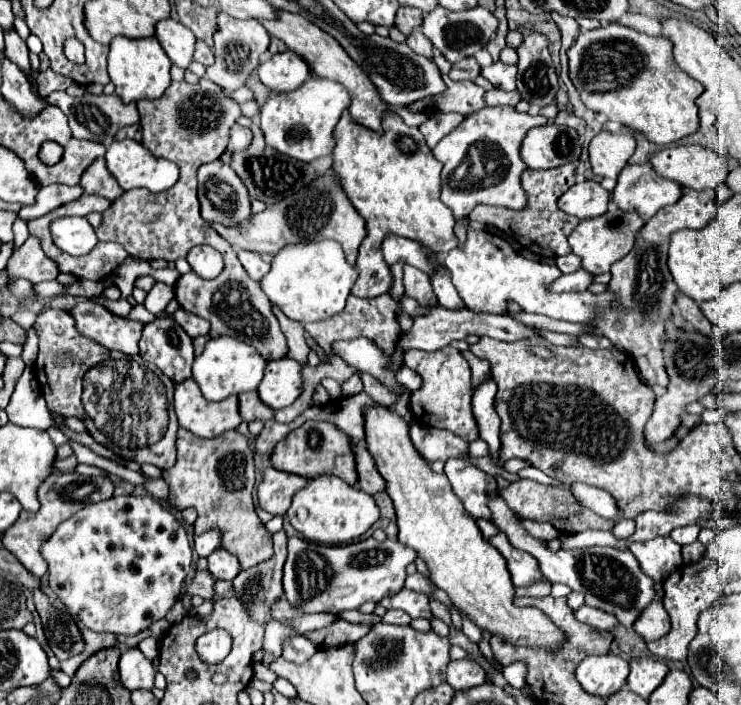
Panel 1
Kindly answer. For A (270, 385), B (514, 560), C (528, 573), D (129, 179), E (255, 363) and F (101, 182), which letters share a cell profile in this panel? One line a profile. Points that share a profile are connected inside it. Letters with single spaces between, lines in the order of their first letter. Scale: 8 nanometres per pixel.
A
B C
D
E
F

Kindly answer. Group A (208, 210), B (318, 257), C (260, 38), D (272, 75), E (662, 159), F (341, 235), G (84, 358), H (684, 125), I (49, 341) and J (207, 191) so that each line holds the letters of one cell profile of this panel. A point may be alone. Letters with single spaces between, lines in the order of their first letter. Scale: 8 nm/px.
A J
B
C
D
E
F
G I
H

